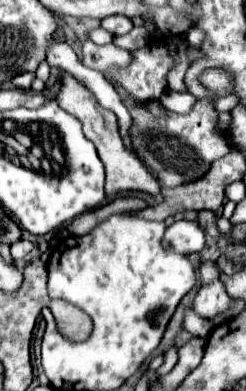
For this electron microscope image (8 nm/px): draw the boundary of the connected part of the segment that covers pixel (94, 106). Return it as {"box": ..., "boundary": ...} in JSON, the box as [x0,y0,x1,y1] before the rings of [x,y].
{"box":[57,74,161,196],"boundary":[[[63,74],[63,76],[61,76],[61,82],[63,82],[63,88],[61,88],[59,96],[57,96],[57,104],[59,104],[63,110],[67,110],[69,114],[73,114],[75,118],[81,120],[85,138],[95,144],[97,154],[99,154],[99,158],[101,158],[101,162],[103,162],[103,166],[105,166],[105,176],[107,176],[107,178],[105,178],[105,192],[107,192],[107,196],[113,196],[113,194],[117,194],[117,192],[121,192],[121,190],[131,190],[131,188],[143,190],[143,192],[149,192],[149,194],[159,194],[159,190],[161,190],[159,182],[157,182],[157,180],[147,172],[147,168],[123,146],[121,136],[119,136],[119,132],[117,132],[117,116],[115,116],[113,112],[101,108],[101,106],[97,104],[95,96],[93,96],[77,78],[73,78],[71,74]]]}

